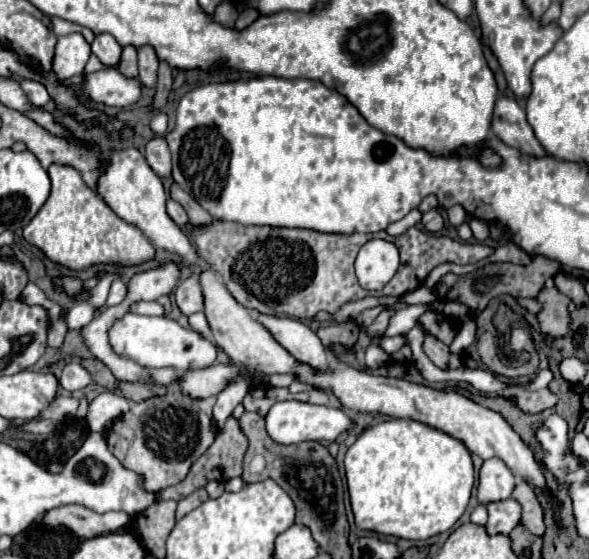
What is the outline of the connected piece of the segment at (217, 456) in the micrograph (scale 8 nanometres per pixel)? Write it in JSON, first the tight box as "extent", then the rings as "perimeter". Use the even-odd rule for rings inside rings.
{"extent":[157,416,249,502],"perimeter":[[[229,416],[229,418],[227,418],[227,424],[223,424],[223,430],[221,430],[219,436],[215,438],[215,442],[211,444],[211,448],[199,458],[199,462],[193,464],[189,476],[187,476],[183,482],[179,482],[179,484],[161,490],[161,492],[157,494],[157,500],[177,500],[177,502],[179,502],[179,500],[183,500],[185,496],[189,496],[193,490],[203,488],[203,486],[205,486],[207,482],[211,482],[211,480],[227,482],[227,480],[231,480],[231,478],[235,478],[235,476],[241,476],[241,472],[243,472],[243,466],[241,466],[241,464],[243,464],[243,456],[245,456],[247,446],[249,446],[249,440],[247,440],[247,436],[241,432],[237,418]]]}

